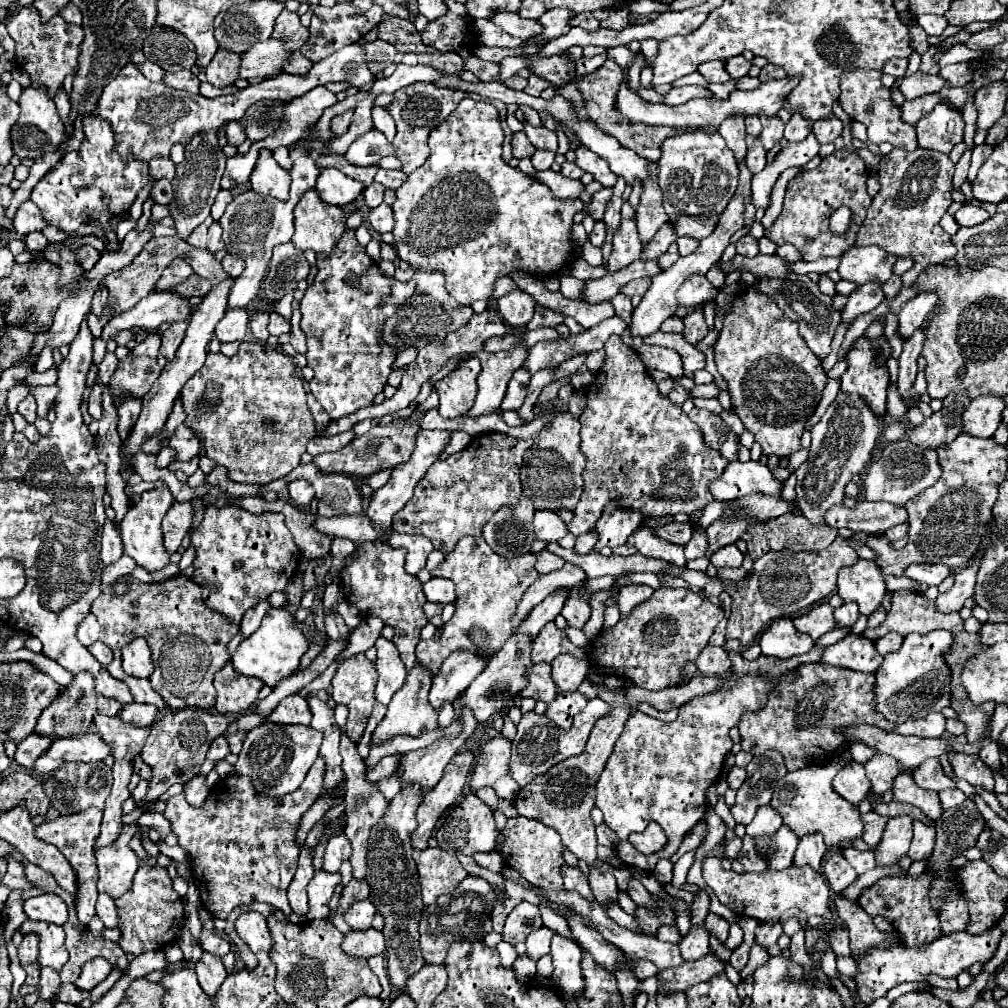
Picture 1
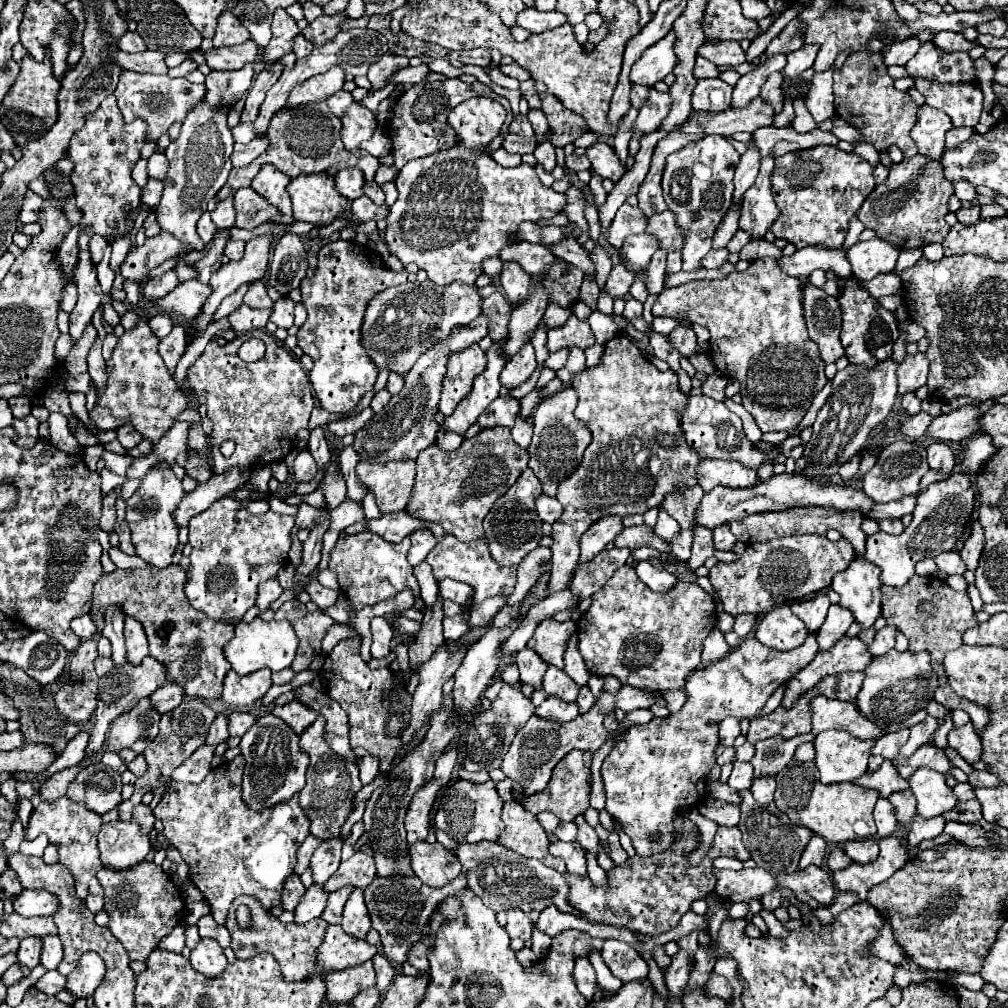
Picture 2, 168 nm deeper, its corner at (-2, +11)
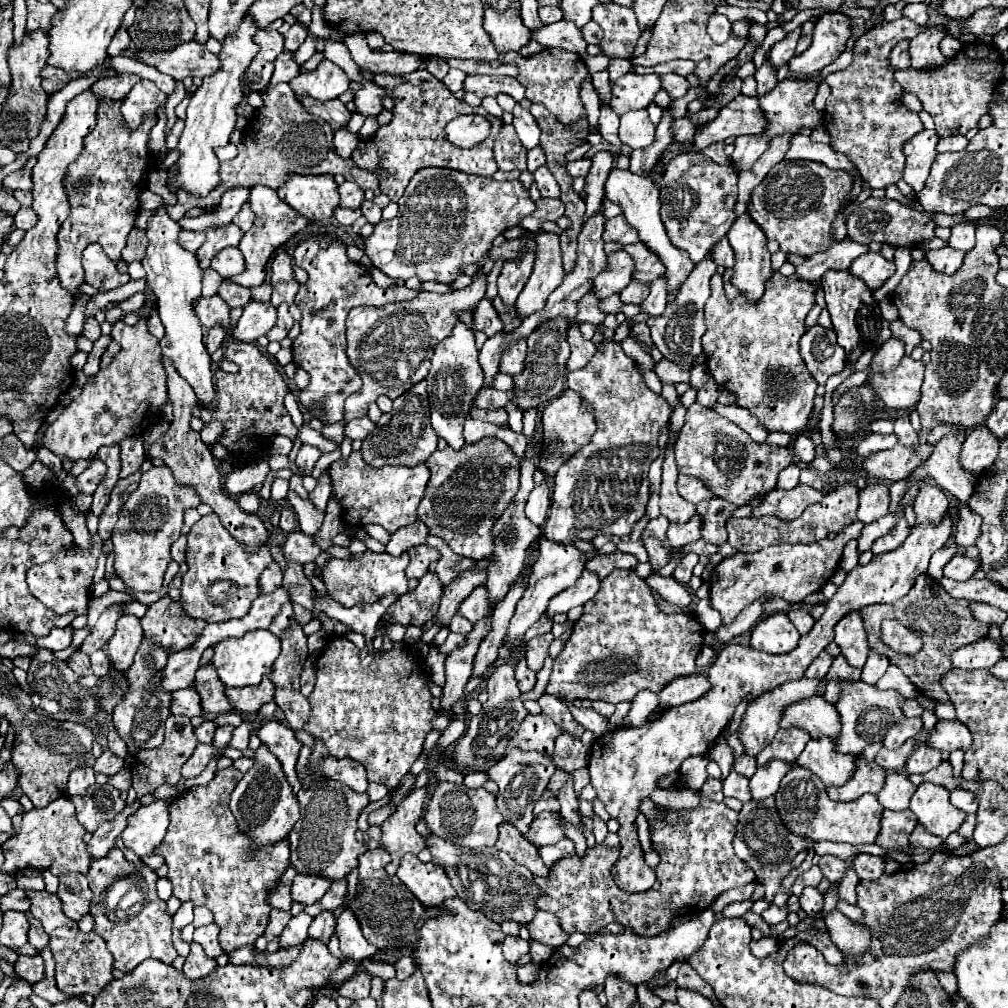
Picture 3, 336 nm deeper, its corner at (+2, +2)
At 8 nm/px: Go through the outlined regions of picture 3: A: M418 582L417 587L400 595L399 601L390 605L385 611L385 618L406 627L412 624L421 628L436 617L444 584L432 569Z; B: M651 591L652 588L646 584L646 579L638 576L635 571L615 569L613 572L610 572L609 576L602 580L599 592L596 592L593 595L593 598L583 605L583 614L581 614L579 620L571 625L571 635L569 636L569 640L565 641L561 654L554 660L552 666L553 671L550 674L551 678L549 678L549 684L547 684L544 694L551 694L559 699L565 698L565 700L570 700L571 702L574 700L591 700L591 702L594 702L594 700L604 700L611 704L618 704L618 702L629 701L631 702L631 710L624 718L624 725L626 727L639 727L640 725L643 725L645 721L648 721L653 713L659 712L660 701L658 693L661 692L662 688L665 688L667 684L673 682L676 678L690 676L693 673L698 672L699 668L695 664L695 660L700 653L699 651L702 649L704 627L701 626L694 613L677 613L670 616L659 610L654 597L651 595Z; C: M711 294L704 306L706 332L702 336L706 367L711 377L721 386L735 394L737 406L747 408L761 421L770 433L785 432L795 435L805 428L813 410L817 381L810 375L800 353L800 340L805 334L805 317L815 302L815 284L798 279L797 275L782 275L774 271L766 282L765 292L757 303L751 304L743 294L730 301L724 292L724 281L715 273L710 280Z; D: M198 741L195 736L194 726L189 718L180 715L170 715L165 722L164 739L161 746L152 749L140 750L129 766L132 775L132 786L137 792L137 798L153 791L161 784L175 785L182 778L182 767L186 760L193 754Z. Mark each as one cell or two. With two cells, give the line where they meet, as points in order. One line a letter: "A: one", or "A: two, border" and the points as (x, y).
A: one
B: two, border (657, 693), (642, 690), (630, 701)
C: one
D: one

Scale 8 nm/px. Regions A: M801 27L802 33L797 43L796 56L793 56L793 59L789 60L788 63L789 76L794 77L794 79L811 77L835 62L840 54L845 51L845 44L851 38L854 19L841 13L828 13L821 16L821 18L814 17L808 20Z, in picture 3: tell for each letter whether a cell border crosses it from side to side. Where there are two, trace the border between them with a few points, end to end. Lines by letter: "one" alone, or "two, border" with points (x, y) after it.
A: two, border (818, 19), (814, 25), (809, 45), (796, 55)

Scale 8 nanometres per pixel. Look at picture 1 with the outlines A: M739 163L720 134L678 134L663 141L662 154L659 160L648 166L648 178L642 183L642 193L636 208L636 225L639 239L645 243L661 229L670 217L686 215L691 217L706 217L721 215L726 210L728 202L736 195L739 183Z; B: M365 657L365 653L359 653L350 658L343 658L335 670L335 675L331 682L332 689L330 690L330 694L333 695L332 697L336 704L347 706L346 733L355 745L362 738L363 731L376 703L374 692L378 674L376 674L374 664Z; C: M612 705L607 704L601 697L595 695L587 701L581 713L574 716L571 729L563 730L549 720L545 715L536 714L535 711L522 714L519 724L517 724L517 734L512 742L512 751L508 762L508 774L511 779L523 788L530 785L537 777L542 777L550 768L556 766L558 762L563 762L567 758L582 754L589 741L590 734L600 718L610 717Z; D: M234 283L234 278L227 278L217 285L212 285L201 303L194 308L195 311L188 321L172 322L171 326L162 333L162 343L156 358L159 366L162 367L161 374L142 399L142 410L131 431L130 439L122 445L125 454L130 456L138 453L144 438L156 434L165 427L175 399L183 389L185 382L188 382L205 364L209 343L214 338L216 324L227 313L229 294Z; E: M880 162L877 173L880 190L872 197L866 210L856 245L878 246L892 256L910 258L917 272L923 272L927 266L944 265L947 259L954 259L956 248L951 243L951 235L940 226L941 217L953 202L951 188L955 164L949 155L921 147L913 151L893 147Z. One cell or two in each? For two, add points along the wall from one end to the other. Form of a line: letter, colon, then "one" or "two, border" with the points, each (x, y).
A: two, border (656, 163), (661, 204), (669, 217)
B: one
C: one
D: two, border (188, 321), (182, 341), (176, 349), (174, 356), (162, 367)
E: one

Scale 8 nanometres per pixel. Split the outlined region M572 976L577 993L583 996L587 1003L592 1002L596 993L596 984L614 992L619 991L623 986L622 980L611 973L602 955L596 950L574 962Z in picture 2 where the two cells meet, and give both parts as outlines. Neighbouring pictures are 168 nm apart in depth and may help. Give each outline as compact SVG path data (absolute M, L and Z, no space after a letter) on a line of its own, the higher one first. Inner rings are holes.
M592 950L591 953L588 954L588 958L596 973L596 984L610 991L619 991L623 986L622 980L619 980L618 977L615 977L615 975L611 973L607 964L603 961L602 955L596 952L596 950Z
M581 956L574 962L572 976L577 993L583 996L587 1003L592 1002L596 993L596 973L588 956Z

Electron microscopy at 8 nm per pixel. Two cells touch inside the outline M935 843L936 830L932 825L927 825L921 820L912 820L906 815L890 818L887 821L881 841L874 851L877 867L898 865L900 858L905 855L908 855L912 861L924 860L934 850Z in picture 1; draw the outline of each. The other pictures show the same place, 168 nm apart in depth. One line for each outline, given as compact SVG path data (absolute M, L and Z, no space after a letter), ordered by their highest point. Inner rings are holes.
M906 815L888 819L881 841L874 851L877 867L898 865L900 858L908 855L914 834L912 822L912 818Z
M913 820L913 839L908 850L912 861L924 860L930 856L936 843L936 830L932 825L927 825L921 820Z

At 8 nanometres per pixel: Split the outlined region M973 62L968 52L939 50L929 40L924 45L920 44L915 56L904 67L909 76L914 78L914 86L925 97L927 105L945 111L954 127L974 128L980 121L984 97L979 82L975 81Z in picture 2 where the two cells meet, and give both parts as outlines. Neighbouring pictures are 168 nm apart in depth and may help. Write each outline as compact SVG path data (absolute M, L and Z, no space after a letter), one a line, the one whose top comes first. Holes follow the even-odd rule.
M929 40L924 45L920 44L915 56L904 67L912 78L955 85L975 80L973 62L968 52L949 53L939 50Z
M914 78L915 88L923 97L927 105L936 107L936 109L945 111L953 121L954 127L971 127L974 128L980 121L981 111L983 111L983 93L979 82L975 80L969 83L940 84L933 83L922 78Z

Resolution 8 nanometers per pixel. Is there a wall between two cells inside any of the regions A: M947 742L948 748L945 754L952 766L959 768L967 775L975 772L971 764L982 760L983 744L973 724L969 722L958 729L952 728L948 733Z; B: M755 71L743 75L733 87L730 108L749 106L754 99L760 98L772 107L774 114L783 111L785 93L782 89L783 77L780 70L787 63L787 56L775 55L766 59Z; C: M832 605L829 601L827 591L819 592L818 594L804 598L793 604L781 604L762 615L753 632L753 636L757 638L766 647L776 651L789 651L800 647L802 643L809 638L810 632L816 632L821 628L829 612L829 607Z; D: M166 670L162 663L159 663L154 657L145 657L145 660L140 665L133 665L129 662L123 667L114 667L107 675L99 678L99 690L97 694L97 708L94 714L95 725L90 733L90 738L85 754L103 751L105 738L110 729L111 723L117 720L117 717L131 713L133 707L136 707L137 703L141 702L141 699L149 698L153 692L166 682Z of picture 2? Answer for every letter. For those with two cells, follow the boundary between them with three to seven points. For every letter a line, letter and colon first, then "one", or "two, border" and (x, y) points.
A: two, border (948, 746), (951, 746), (970, 764)
B: two, border (779, 72), (774, 71), (765, 80), (760, 87), (760, 97)
C: two, border (790, 604), (790, 609), (810, 631)
D: one

